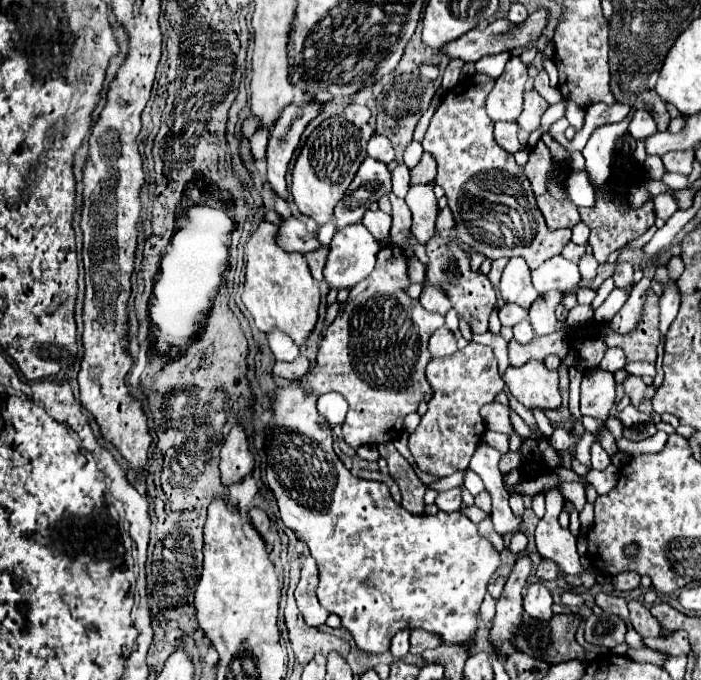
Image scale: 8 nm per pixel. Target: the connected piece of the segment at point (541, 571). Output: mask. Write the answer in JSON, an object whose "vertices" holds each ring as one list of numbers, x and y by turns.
{"vertices":[[543,559,541,565,537,567,537,577,539,577,541,581,551,581,551,579,557,577,557,571,559,571,559,567,557,567,553,561]]}

